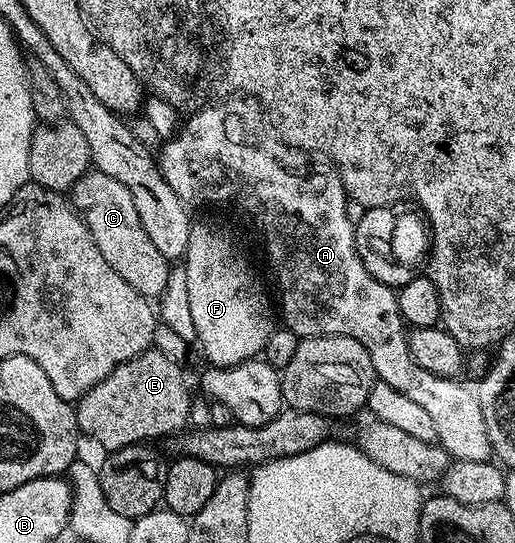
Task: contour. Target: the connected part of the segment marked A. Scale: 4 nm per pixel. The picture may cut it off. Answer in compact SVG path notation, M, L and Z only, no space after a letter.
M207 104L198 112L192 113L191 118L182 123L181 129L176 133L175 137L168 138L162 143L161 149L157 154L157 163L160 172L164 176L164 180L169 184L170 188L177 196L186 204L192 202L232 202L239 210L244 210L249 217L255 221L255 226L259 229L259 234L263 237L263 250L267 253L267 266L271 269L271 274L275 277L275 290L279 293L279 302L277 298L277 310L283 313L282 325L288 330L292 330L298 338L320 338L326 334L340 334L341 336L349 336L353 340L357 340L365 348L365 352L369 352L369 360L373 360L373 368L375 369L376 379L385 384L389 384L389 388L397 388L397 392L409 396L409 400L421 404L421 408L425 408L432 419L433 424L437 428L438 443L447 449L452 459L460 462L486 462L492 457L491 441L485 432L485 416L481 416L481 404L479 403L479 395L474 389L466 390L462 386L462 381L454 378L442 378L433 372L429 372L425 368L421 368L413 360L413 356L407 347L408 331L405 329L403 317L399 314L399 296L392 287L381 284L381 280L377 280L373 276L369 276L369 272L365 268L365 264L361 264L361 256L357 256L357 248L355 247L355 222L353 218L347 215L347 206L349 207L349 199L343 190L342 182L335 180L326 182L323 178L306 178L303 174L294 174L291 170L286 170L265 147L259 146L259 142L255 139L255 133L259 130L259 118L247 106L215 106L216 104Z

